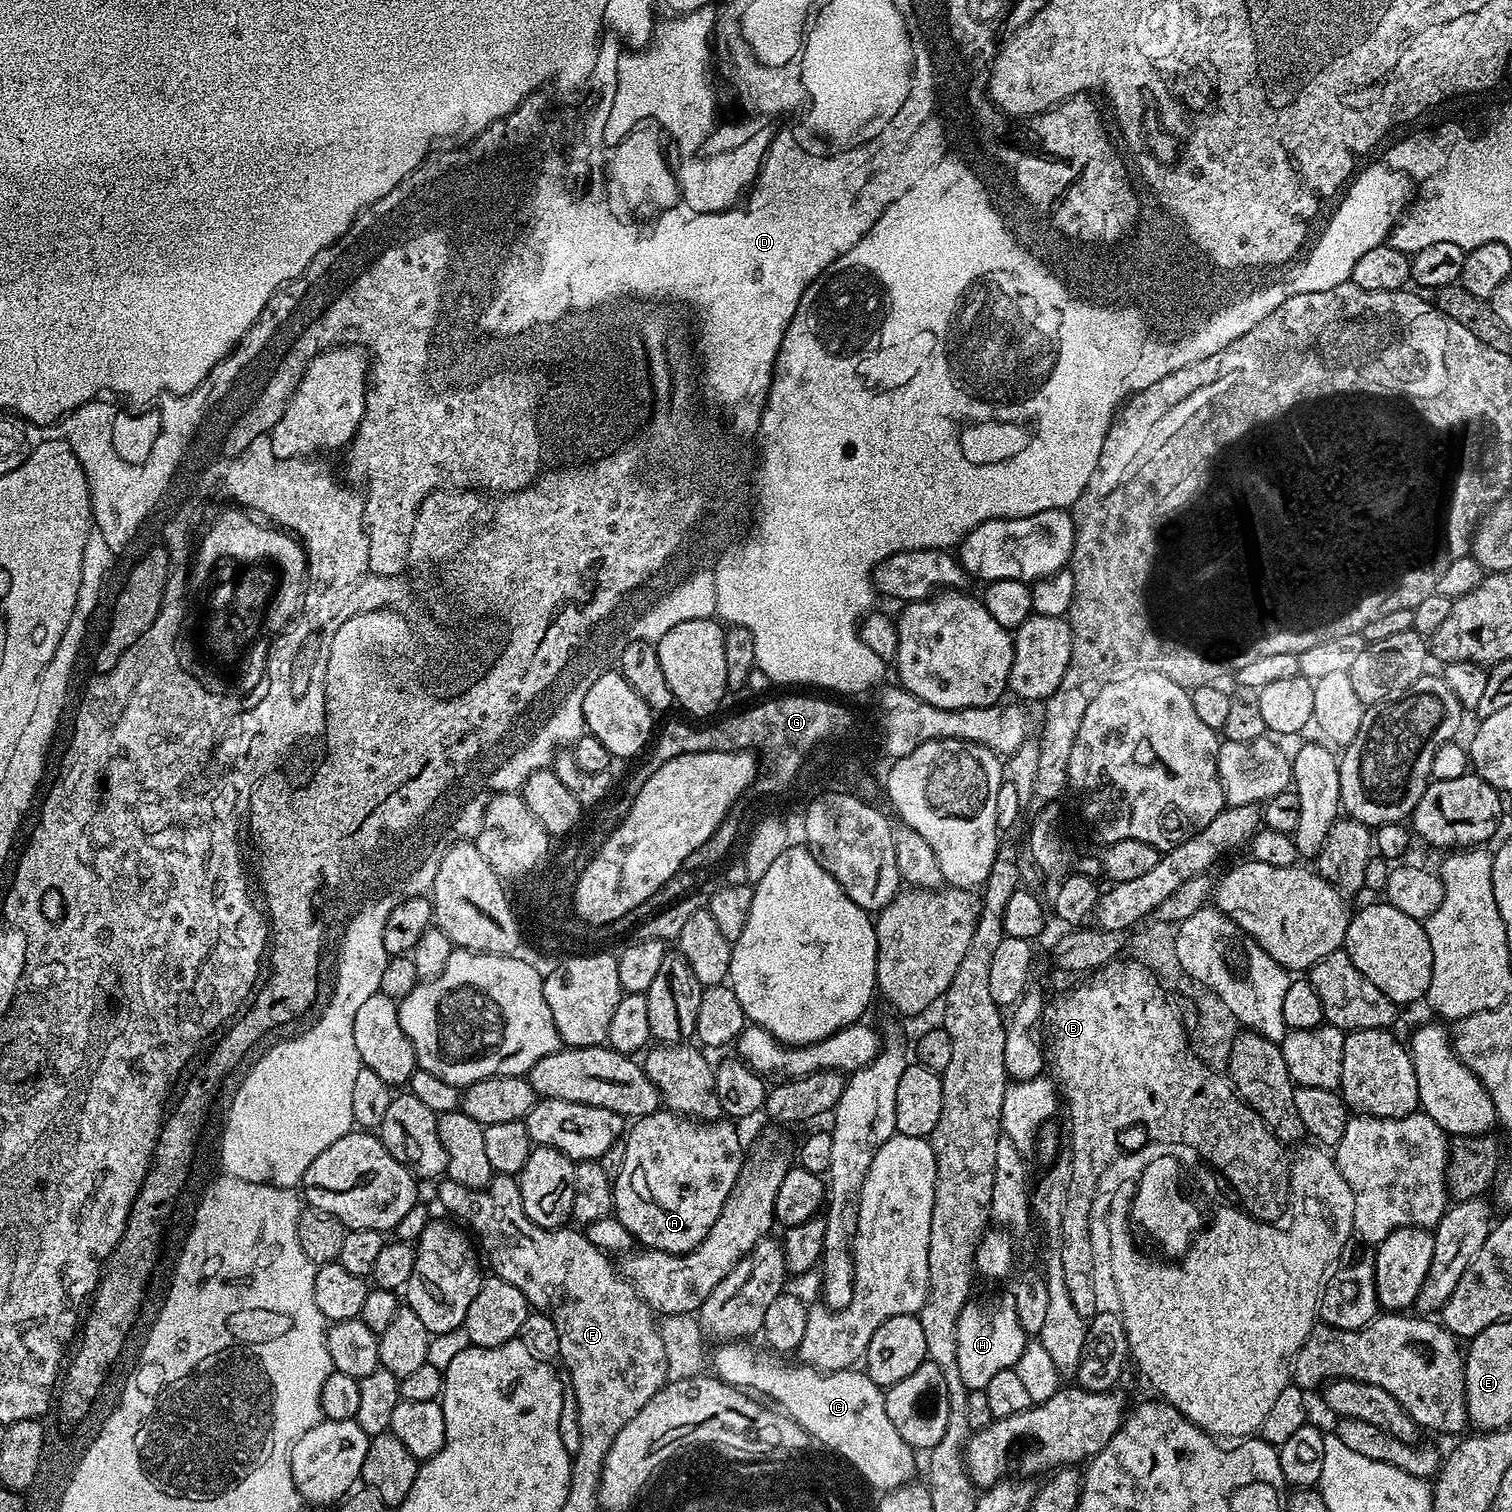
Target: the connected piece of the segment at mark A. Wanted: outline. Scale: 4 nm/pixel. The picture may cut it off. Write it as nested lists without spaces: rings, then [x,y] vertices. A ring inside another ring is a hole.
[[[671,1110],[639,1117],[633,1124],[636,1125],[627,1129],[620,1173],[615,1173],[612,1186],[615,1218],[630,1230],[633,1241],[644,1248],[656,1248],[660,1252],[694,1250],[702,1238],[710,1234],[710,1226],[718,1222],[722,1206],[726,1206],[726,1198],[730,1198],[730,1190],[734,1190],[734,1182],[738,1182],[746,1148],[740,1145],[737,1125],[728,1118],[705,1122]]]

